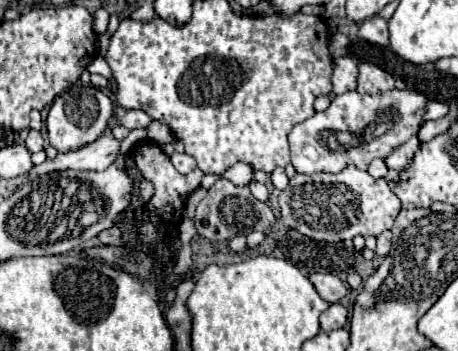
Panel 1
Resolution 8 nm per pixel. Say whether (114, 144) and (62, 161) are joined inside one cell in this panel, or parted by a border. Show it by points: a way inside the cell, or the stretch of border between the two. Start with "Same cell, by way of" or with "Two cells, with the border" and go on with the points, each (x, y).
Same cell, by way of (88, 155)

